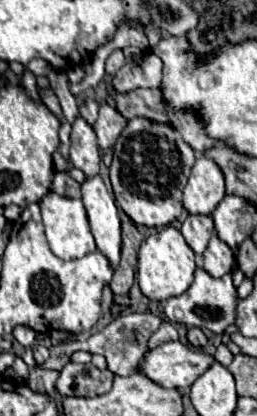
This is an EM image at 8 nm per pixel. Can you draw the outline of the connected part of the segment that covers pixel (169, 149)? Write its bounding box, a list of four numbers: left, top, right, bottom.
[110,118,194,228]

